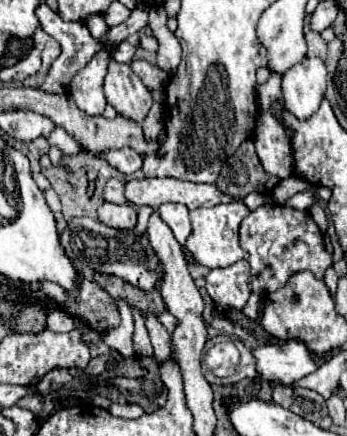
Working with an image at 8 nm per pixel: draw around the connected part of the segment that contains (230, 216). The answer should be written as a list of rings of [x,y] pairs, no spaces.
[[[235,200],[229,204],[217,204],[211,208],[197,208],[193,210],[191,216],[191,226],[193,226],[193,234],[187,238],[185,248],[191,252],[191,256],[205,268],[225,268],[235,264],[241,258],[247,258],[247,252],[239,246],[239,226],[241,220],[249,214],[249,208]]]

